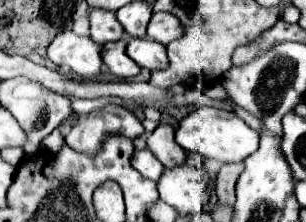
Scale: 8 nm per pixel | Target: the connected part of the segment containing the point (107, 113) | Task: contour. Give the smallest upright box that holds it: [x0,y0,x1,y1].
[65,104,143,154]

